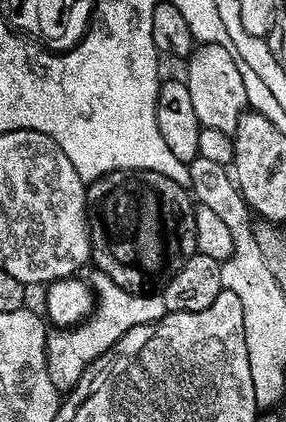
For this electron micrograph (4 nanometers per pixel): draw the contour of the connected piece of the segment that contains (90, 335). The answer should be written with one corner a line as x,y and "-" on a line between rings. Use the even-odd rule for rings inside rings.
95,267
85,268
82,275
94,292
95,305
90,315
82,323
72,328
63,328
57,332
58,363
52,361
47,364
49,377
52,379
54,388
62,393
69,392
78,383
85,364
89,363
94,356
100,356
106,352
128,329
135,328
136,325
154,323
167,314
164,298
161,294
138,295
122,290
103,270

